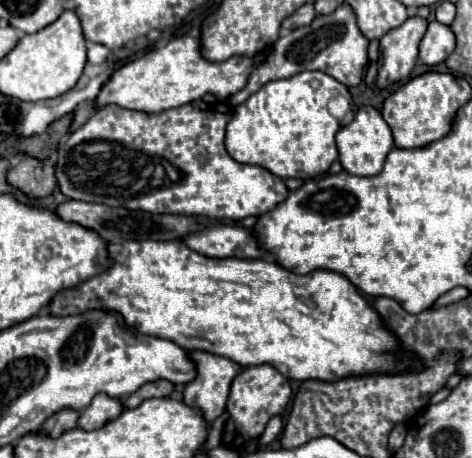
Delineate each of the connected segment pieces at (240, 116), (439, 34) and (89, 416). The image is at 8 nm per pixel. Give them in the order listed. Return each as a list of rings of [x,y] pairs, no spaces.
[[[303,71],[289,79],[269,81],[257,93],[253,93],[247,101],[243,101],[241,105],[235,107],[235,113],[233,113],[231,121],[227,123],[225,149],[235,161],[247,163],[247,165],[259,165],[281,179],[287,179],[287,177],[311,179],[311,177],[323,175],[329,171],[329,167],[337,159],[335,133],[341,129],[339,119],[335,119],[329,113],[327,103],[331,97],[335,97],[335,95],[345,97],[347,93],[349,91],[345,85],[341,85],[339,81],[335,81],[333,77],[329,77],[327,73],[321,73],[321,71]]]
[[[431,21],[419,45],[419,59],[427,65],[437,65],[445,61],[453,49],[455,49],[455,33],[451,31],[451,27],[439,21]]]
[[[99,393],[91,405],[81,411],[81,417],[79,417],[79,427],[85,429],[85,431],[93,431],[93,429],[99,429],[103,427],[107,421],[113,421],[115,417],[119,417],[119,413],[123,413],[125,405],[119,401],[119,399],[113,399],[113,397],[107,397],[105,393]]]

